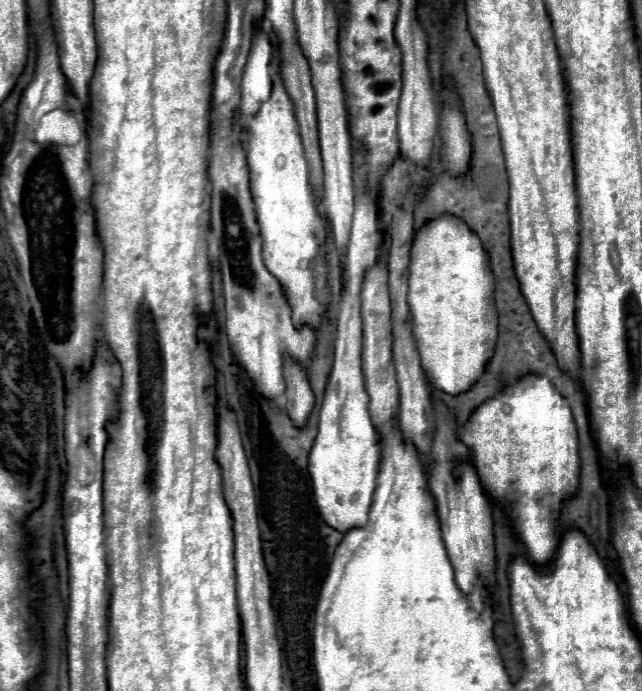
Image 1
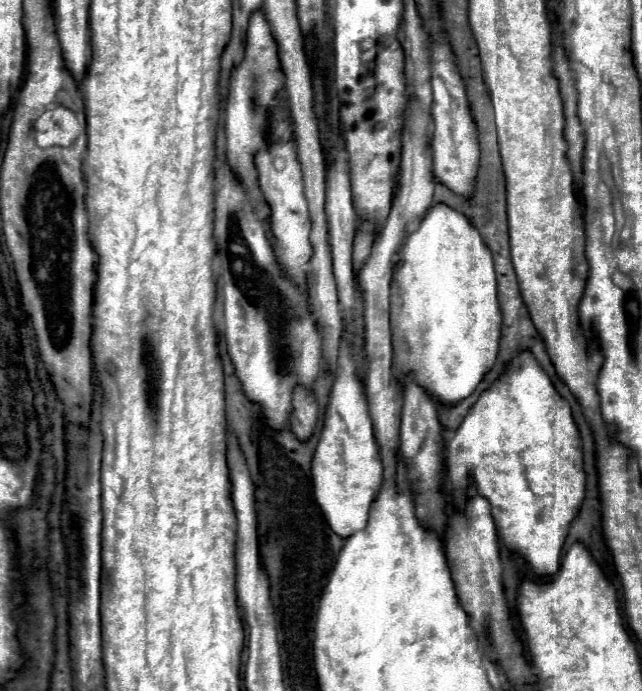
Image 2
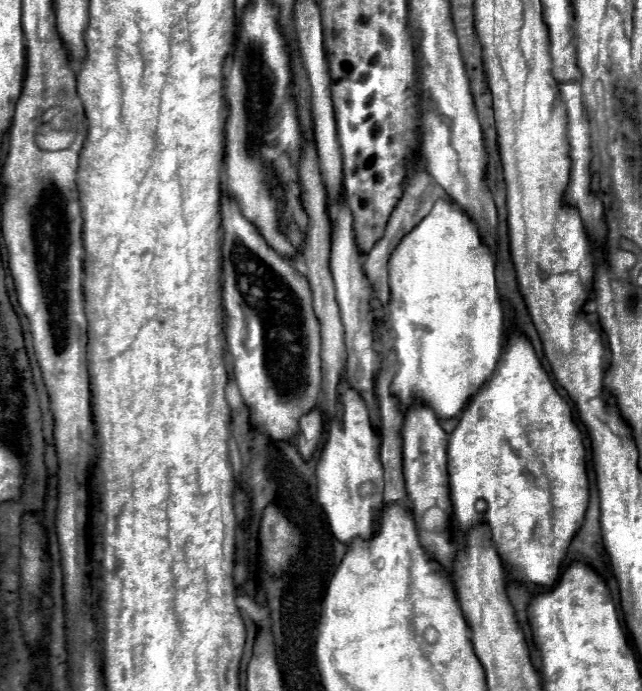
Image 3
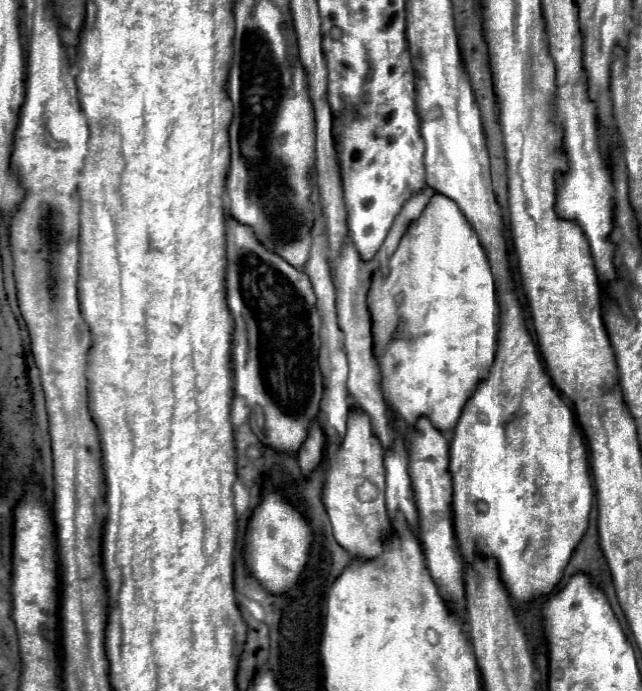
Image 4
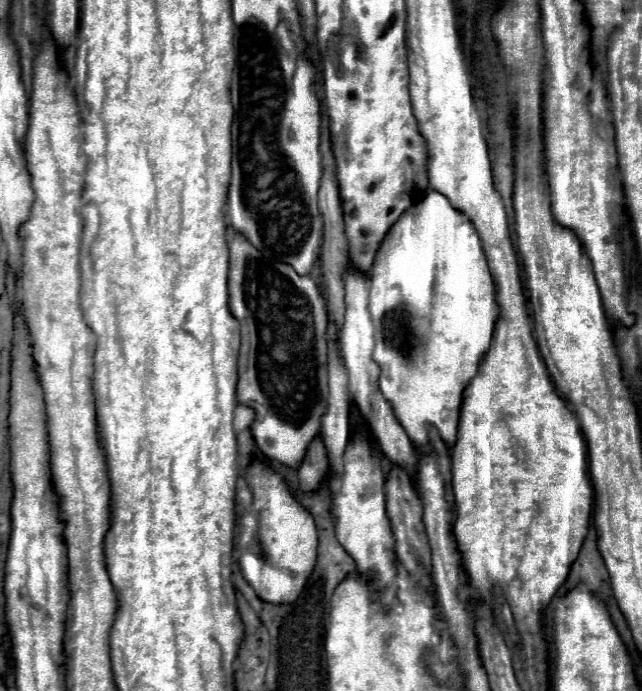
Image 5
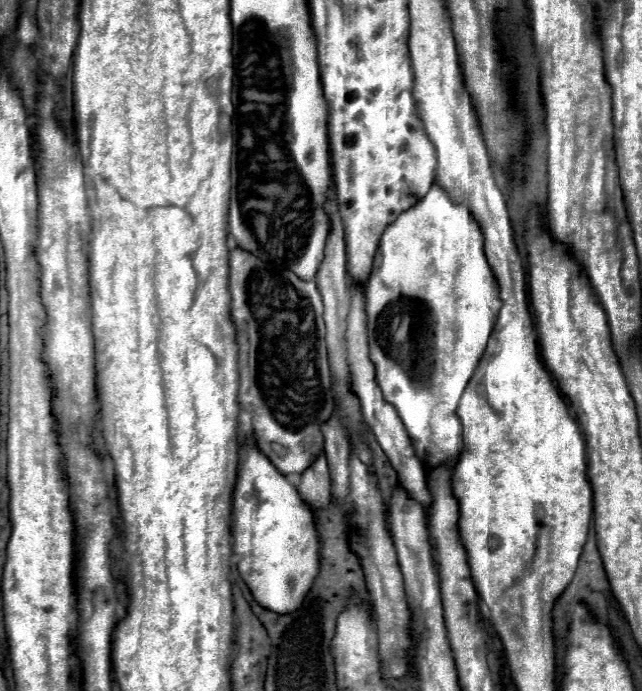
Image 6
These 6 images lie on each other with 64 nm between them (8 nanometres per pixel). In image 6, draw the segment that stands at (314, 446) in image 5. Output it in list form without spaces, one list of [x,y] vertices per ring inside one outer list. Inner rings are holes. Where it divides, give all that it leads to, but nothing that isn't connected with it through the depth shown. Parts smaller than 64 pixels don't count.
[[[320,452],[314,464],[300,474],[298,492],[314,508],[326,506],[330,502],[330,472],[328,472],[328,460],[324,452]]]

